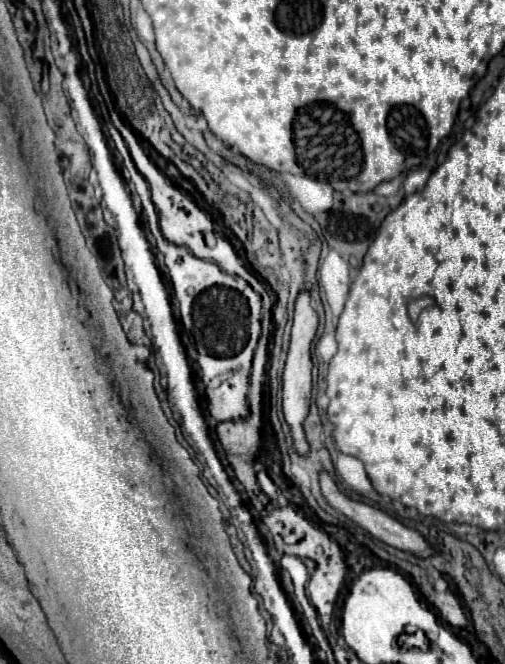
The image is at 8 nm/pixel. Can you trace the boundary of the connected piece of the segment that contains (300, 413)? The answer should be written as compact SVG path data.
M301 292L295 302L295 316L293 316L293 330L291 330L291 346L285 362L283 372L283 416L291 428L293 448L299 456L309 456L309 444L305 440L303 420L309 414L309 400L311 400L311 342L317 332L317 312L309 304L309 294Z

